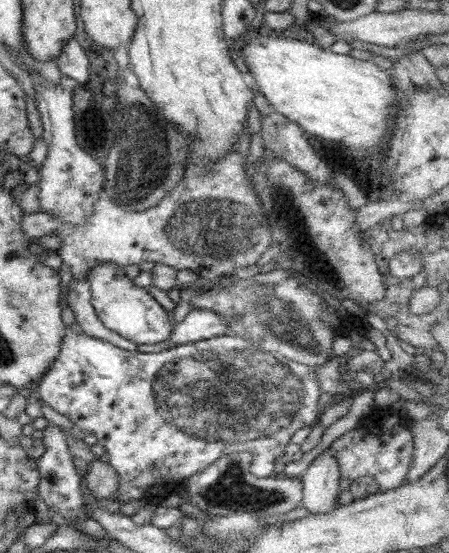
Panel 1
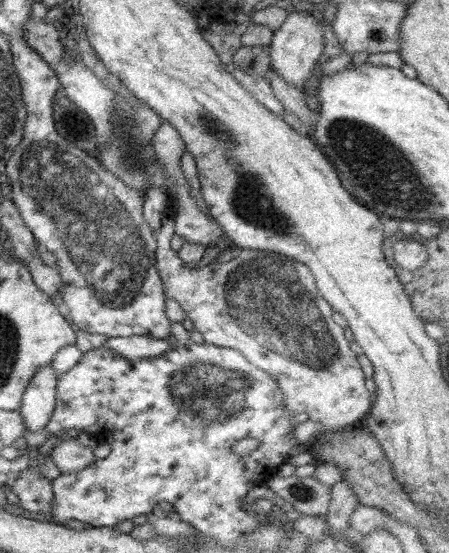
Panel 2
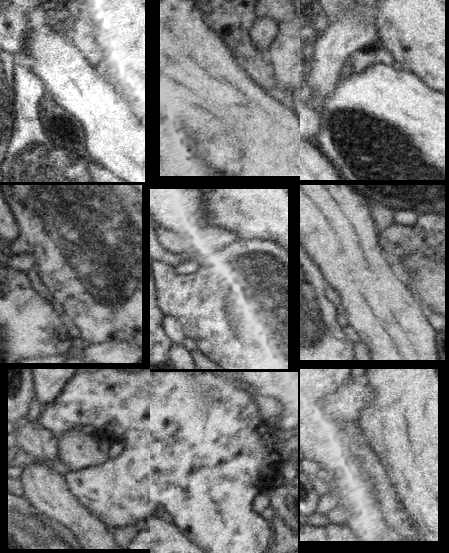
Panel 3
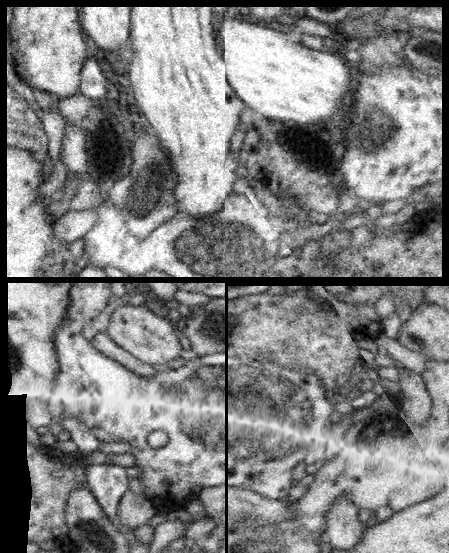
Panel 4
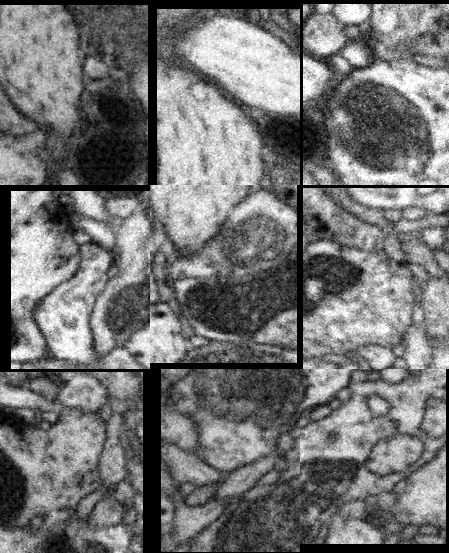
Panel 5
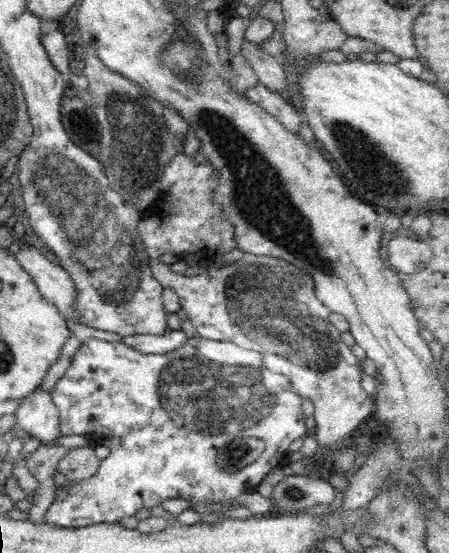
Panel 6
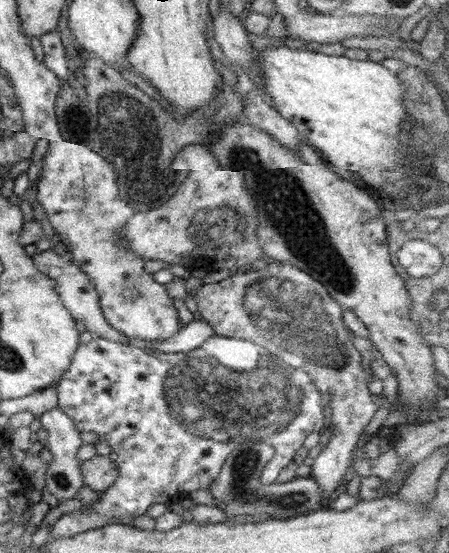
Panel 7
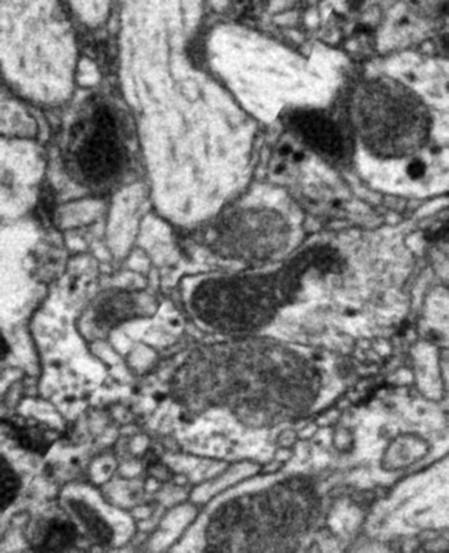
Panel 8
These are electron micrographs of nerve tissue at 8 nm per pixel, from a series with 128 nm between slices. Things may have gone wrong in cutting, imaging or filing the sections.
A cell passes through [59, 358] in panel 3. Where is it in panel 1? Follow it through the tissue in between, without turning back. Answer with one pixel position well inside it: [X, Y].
[60, 486]

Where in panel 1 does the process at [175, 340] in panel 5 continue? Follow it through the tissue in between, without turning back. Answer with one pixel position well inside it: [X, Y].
[130, 311]

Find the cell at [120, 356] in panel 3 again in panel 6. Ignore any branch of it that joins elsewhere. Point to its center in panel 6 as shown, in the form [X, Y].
[150, 345]

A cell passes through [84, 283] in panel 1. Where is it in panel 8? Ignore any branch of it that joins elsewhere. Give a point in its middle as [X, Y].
[142, 358]

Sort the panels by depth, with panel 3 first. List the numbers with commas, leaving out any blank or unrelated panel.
3, 2, 6, 7, 1, 4, 8, 5

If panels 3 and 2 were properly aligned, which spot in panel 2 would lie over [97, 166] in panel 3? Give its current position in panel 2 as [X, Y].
[99, 163]

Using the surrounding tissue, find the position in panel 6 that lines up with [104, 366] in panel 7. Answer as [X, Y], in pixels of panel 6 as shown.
[93, 364]

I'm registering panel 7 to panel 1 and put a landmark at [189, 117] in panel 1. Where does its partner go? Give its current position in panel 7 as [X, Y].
[178, 115]

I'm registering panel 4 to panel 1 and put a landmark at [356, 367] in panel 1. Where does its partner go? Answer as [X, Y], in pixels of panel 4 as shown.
[358, 386]

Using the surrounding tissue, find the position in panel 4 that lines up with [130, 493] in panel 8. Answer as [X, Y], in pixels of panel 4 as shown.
[144, 519]

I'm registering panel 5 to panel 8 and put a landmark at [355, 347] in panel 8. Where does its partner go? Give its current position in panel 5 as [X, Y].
[352, 359]

